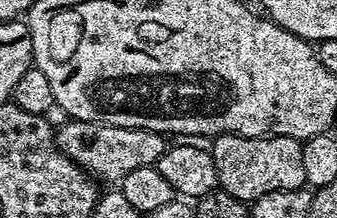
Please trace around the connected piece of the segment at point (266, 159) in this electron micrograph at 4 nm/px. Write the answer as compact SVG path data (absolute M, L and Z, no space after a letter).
M214 136L211 151L220 191L252 202L263 194L306 187L302 141L290 136Z

